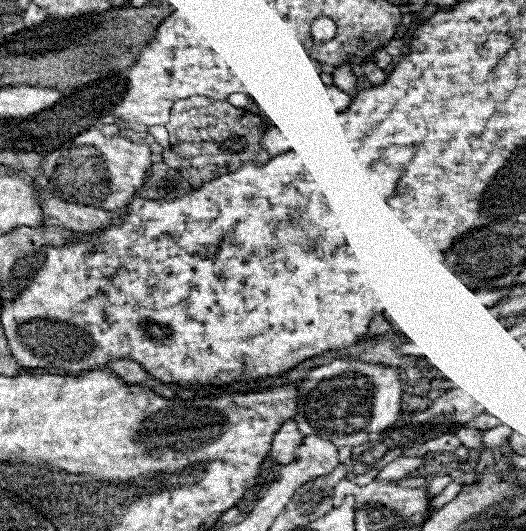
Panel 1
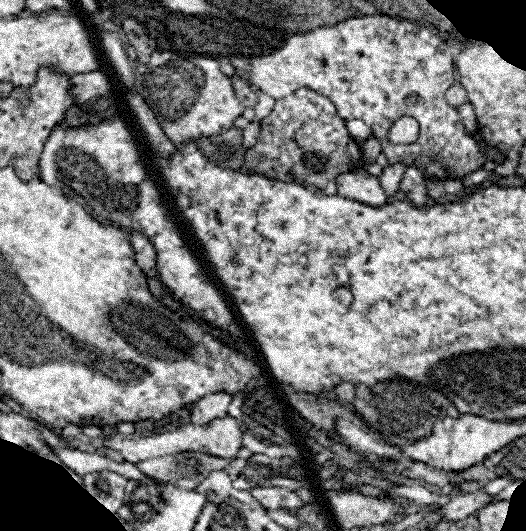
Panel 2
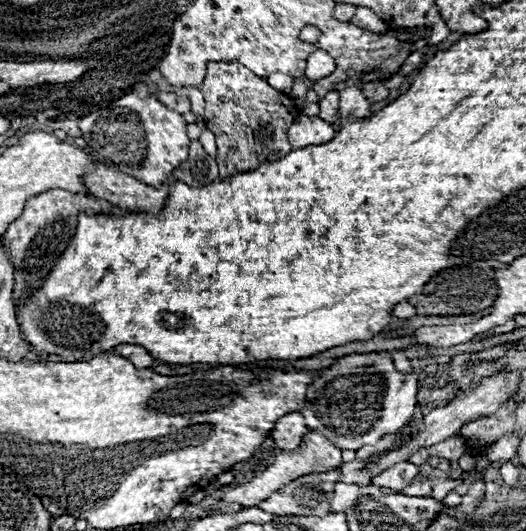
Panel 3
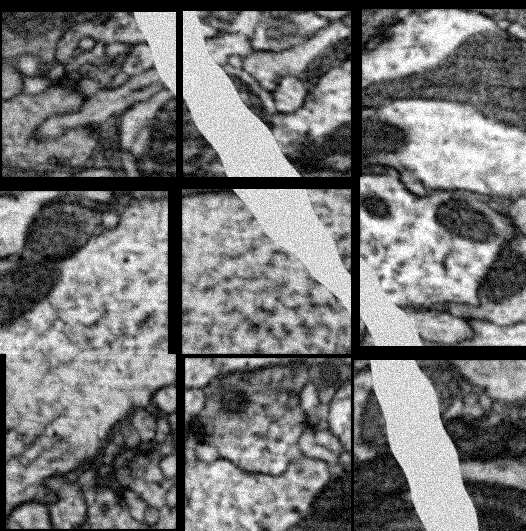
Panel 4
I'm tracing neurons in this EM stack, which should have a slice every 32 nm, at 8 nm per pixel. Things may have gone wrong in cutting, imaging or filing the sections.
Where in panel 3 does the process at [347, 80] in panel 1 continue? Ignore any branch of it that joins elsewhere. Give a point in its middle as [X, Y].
[328, 109]

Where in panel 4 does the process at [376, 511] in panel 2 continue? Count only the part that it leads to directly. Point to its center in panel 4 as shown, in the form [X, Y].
[99, 108]

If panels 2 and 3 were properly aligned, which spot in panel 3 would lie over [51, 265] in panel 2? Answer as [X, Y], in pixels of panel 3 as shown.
[69, 416]

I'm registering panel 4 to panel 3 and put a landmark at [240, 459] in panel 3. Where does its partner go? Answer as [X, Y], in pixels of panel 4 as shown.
[336, 69]

